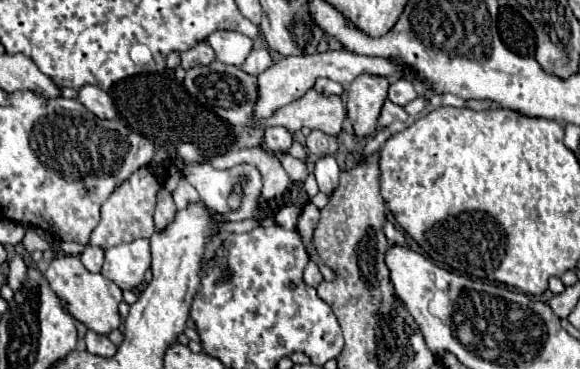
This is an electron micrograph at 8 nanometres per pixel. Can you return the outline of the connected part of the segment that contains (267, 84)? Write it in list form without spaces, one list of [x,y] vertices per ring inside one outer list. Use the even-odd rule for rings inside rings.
[[[346,49],[314,53],[314,55],[302,55],[302,57],[282,57],[278,63],[274,63],[272,67],[268,67],[264,73],[258,75],[258,101],[256,101],[252,117],[254,119],[268,119],[268,117],[272,117],[280,107],[300,99],[308,89],[312,89],[318,77],[328,77],[332,81],[348,85],[360,73],[382,75],[382,77],[392,77],[392,75],[394,77],[404,77],[406,67],[398,65],[394,59],[356,55],[356,53],[350,53]]]

